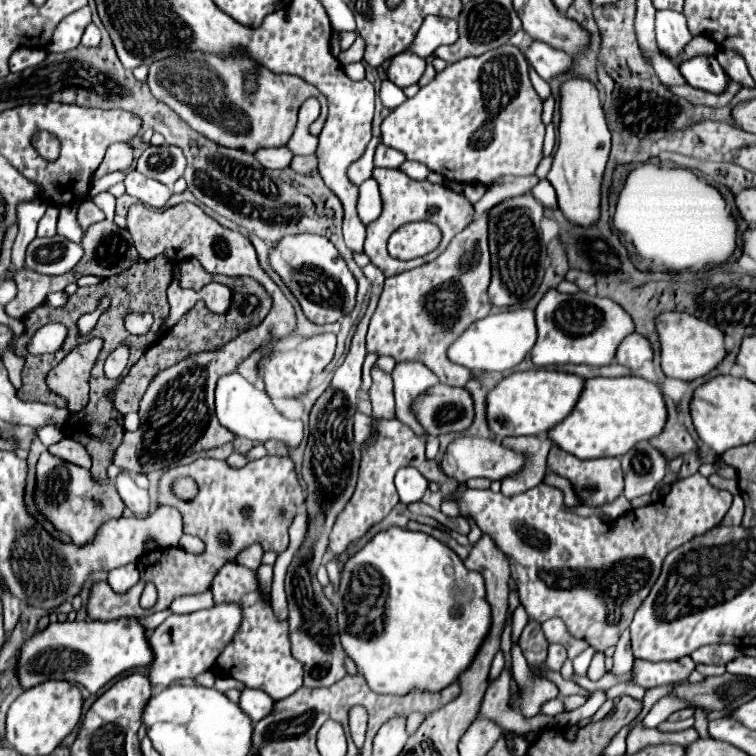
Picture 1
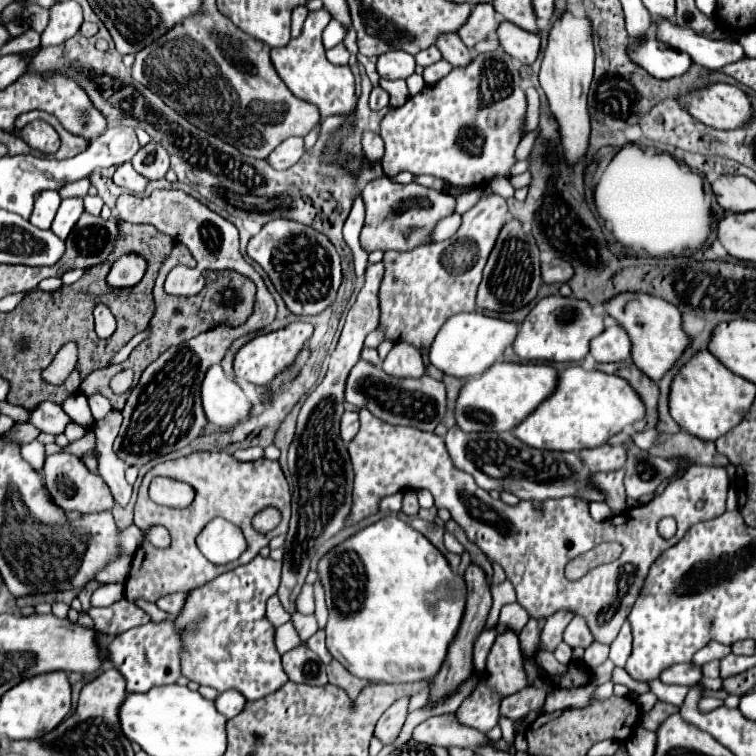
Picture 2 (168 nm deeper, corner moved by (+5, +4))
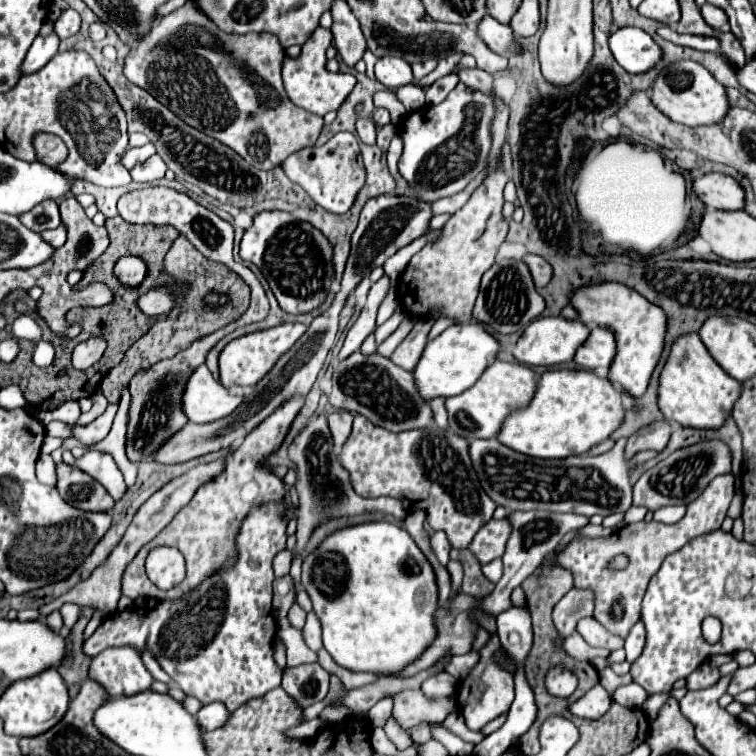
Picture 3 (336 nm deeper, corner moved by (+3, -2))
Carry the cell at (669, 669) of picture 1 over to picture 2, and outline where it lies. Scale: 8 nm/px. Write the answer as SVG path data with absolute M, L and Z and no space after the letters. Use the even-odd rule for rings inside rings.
M685 663L685 665L673 665L671 669L665 669L661 673L661 681L663 683L677 683L677 685L697 685L701 681L703 673L701 673L701 667L693 665L693 663Z

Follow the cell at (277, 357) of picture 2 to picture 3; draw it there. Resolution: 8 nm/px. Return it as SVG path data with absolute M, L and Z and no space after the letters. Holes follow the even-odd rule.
M285 323L273 329L265 329L265 331L257 331L245 337L239 337L235 341L231 341L219 355L219 369L221 369L221 383L225 387L247 387L247 385L257 385L269 369L273 369L273 363L277 363L277 359L289 351L289 347L293 347L293 343L297 343L297 339L307 331L305 325L301 323Z

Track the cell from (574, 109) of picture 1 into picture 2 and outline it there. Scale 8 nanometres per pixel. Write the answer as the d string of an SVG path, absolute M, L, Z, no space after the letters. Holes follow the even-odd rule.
M569 11L557 17L549 31L547 47L543 53L543 63L539 71L539 83L549 99L551 113L555 115L561 131L565 161L575 165L583 159L589 141L589 111L587 111L587 89L593 77L595 49L593 49L593 31L589 17L573 17Z

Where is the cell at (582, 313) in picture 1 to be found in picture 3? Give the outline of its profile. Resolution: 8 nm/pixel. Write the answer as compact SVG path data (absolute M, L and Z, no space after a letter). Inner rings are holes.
M561 315L559 317L539 317L519 337L513 357L523 365L533 365L533 367L535 365L551 367L551 365L569 363L569 361L573 361L577 347L581 347L587 337L589 337L589 329L581 321L571 321Z

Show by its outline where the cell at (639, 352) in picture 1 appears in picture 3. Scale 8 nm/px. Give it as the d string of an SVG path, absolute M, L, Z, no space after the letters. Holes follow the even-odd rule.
M595 327L589 335L589 339L579 347L575 353L575 363L583 369L609 369L613 363L613 355L617 355L617 341L615 335L607 329Z

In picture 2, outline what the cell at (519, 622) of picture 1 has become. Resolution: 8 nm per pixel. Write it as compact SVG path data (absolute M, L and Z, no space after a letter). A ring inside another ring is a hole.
M503 633L503 637L497 637L491 653L487 657L487 667L485 667L485 677L477 683L473 693L461 703L457 709L457 721L461 725L473 727L481 733L487 733L493 729L499 721L499 703L517 691L525 689L525 673L523 673L523 661L521 661L521 649L519 649L519 639L515 633Z

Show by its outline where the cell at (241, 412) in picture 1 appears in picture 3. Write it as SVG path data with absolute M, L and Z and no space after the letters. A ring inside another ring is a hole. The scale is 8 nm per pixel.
M201 365L189 379L183 395L183 411L191 423L213 423L231 415L243 397L233 395L227 387L213 379L207 365Z

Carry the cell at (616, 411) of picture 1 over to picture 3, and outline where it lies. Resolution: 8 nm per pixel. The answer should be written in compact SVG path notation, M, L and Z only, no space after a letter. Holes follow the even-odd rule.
M557 369L557 371L547 371L539 377L539 385L535 391L533 401L529 403L527 409L517 411L509 415L505 421L501 433L497 439L505 443L507 447L531 455L531 457L541 457L541 459L565 459L569 455L583 455L597 443L605 441L613 431L621 427L625 421L625 407L621 393L609 383L609 379L597 377L593 371L571 371L571 369Z

